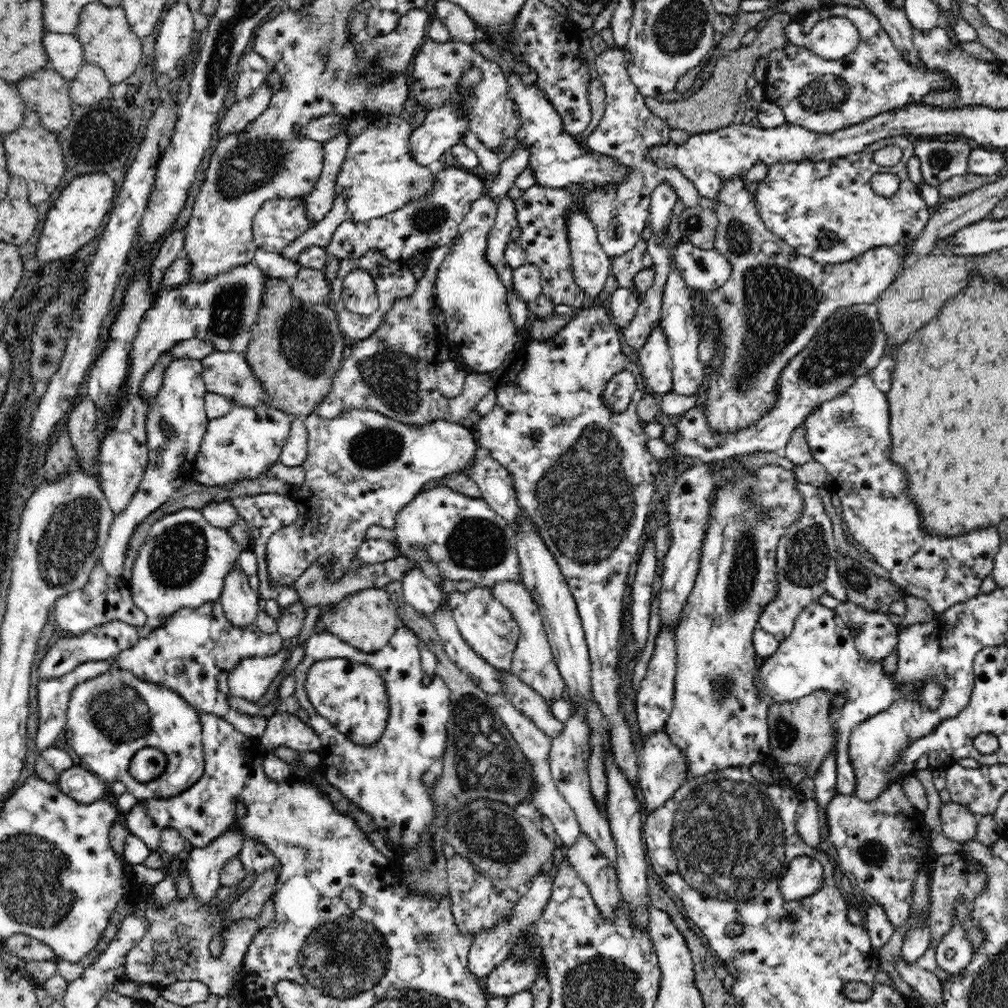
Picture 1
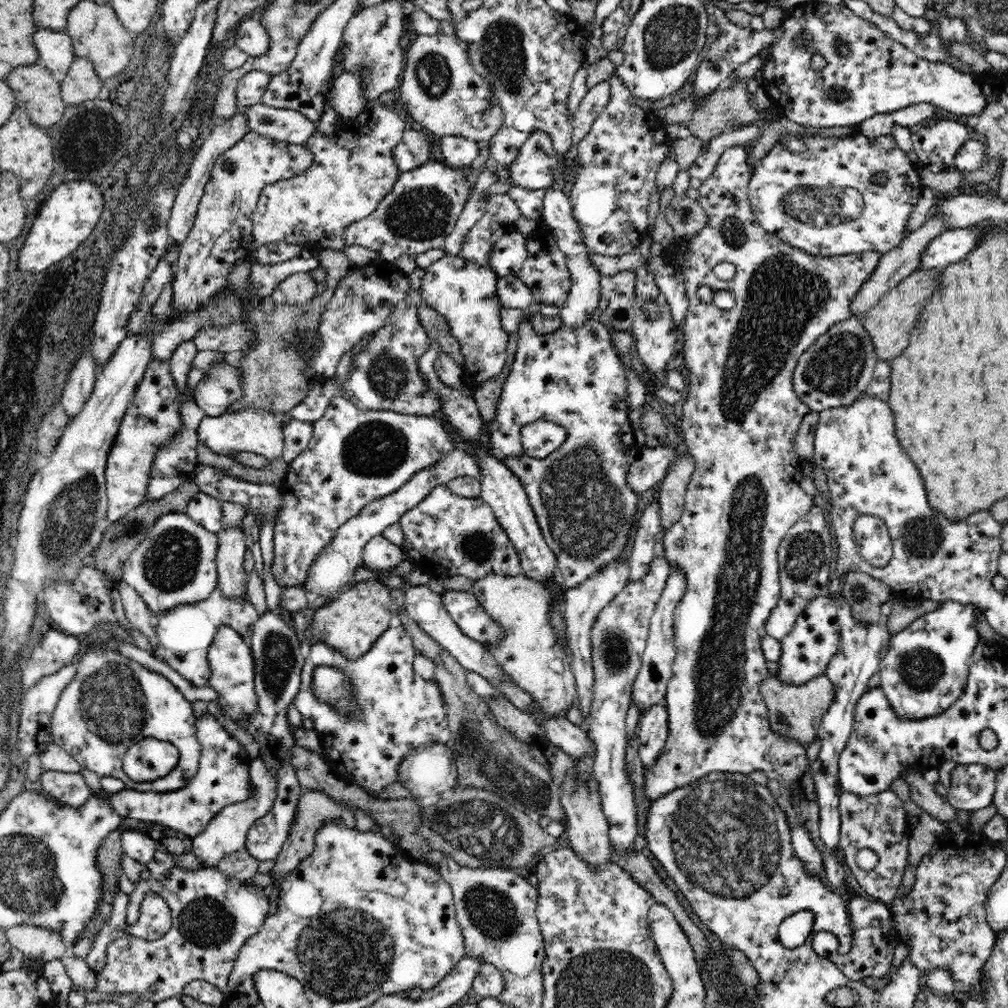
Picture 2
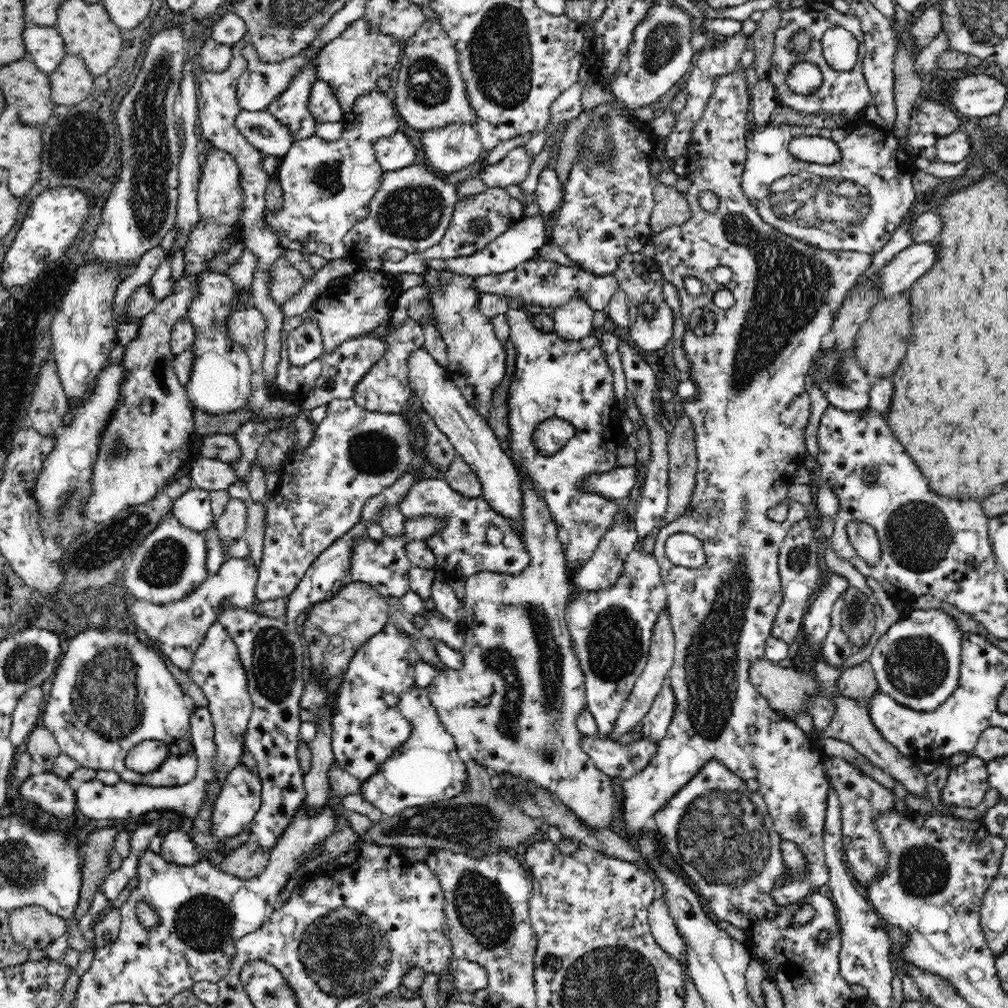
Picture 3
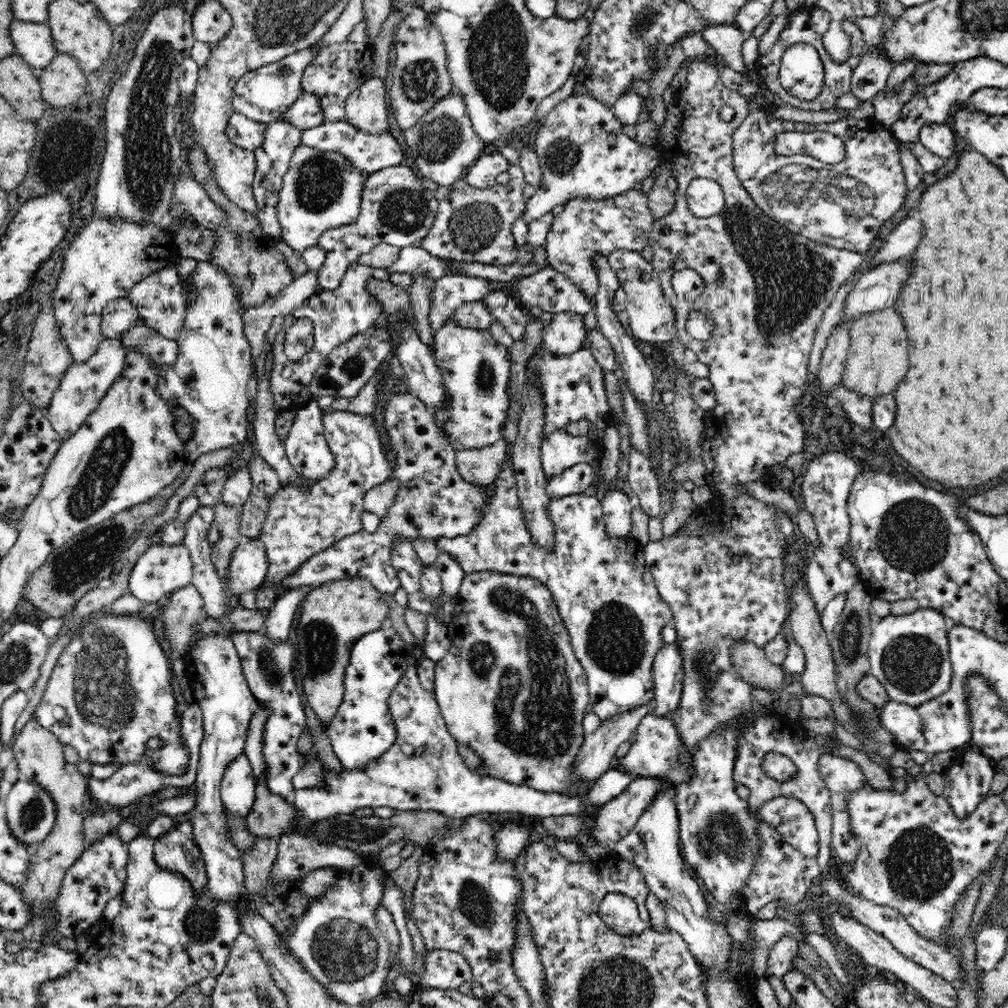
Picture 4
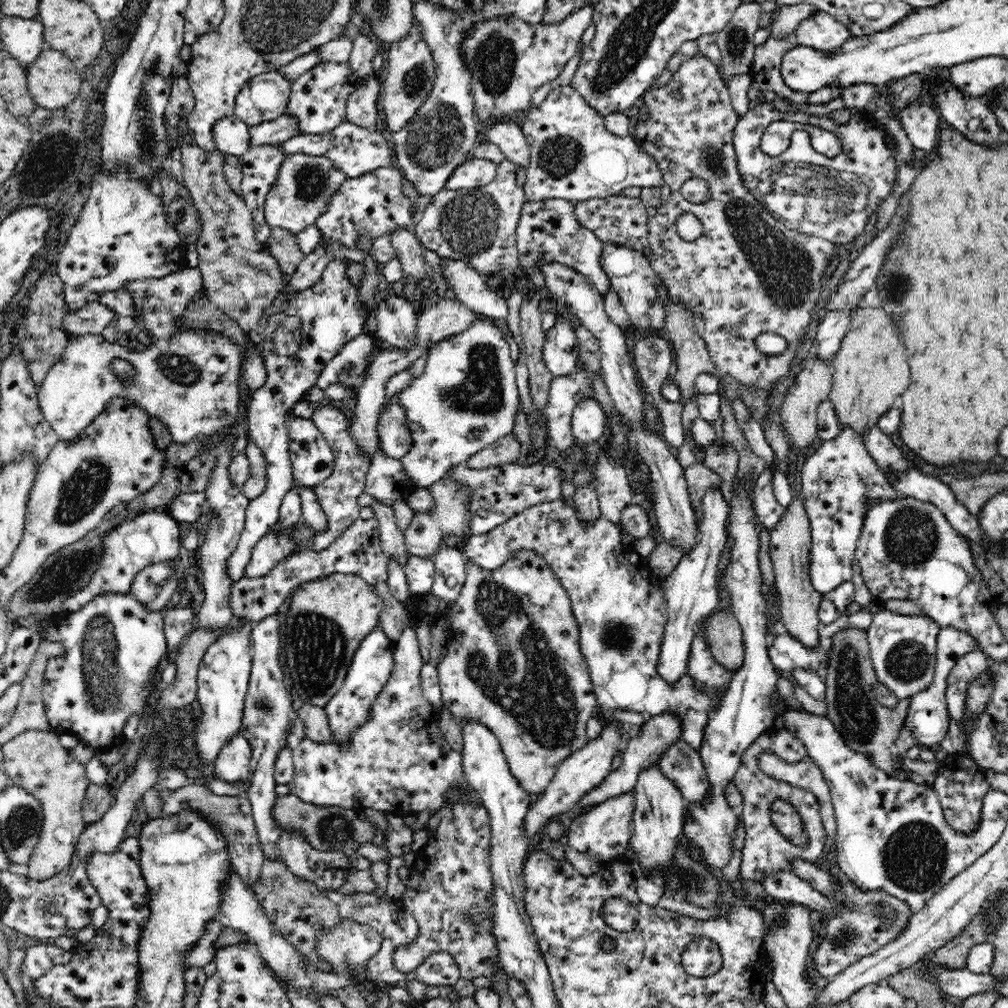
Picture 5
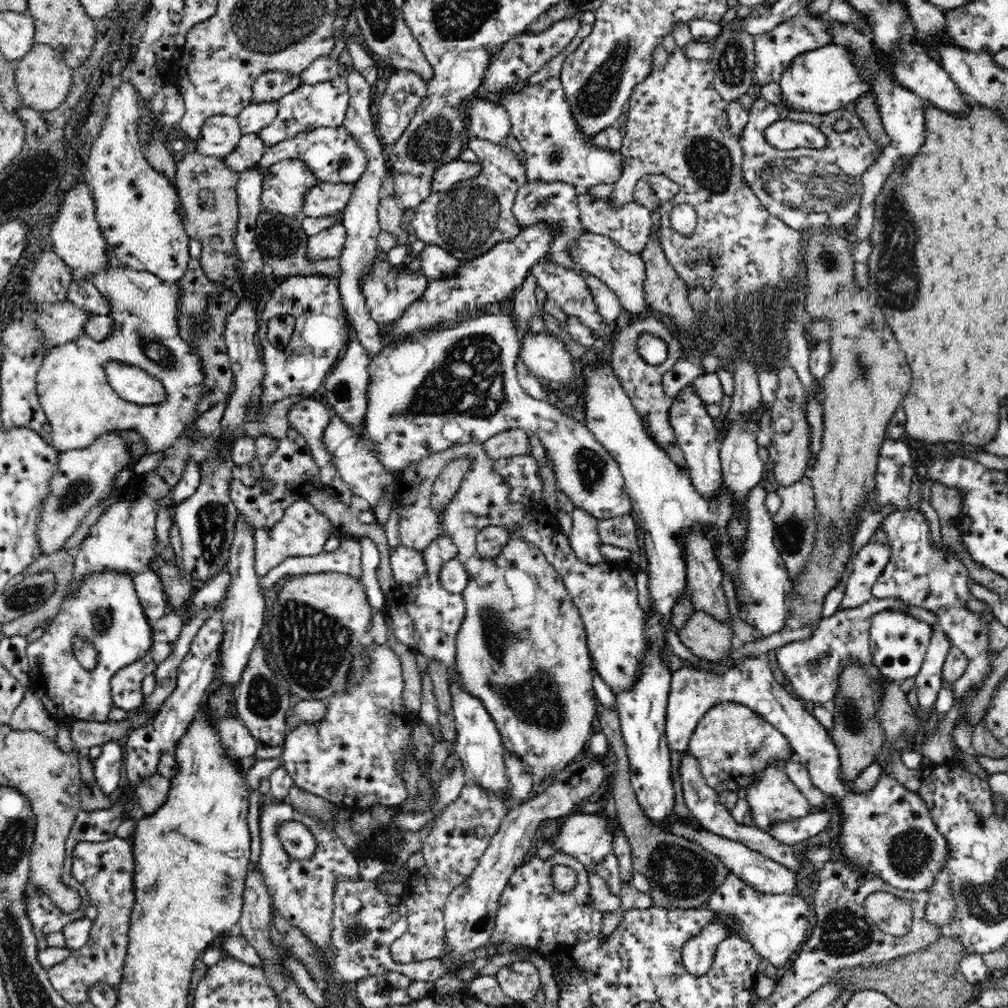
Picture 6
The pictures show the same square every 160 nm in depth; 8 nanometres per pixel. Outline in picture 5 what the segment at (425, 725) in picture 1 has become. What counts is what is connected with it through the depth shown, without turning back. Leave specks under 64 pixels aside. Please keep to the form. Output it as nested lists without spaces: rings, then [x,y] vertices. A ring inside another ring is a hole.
[[[376,629],[358,645],[340,690],[330,698],[324,708],[329,718],[331,733],[336,739],[348,739],[353,728],[368,719],[372,702],[388,682],[388,676],[392,674],[392,654],[396,647],[396,642],[391,641],[383,631]]]

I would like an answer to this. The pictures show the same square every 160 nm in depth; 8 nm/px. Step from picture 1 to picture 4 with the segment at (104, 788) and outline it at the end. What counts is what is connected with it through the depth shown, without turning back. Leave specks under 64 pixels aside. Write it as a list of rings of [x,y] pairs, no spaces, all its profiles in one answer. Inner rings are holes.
[[[18,779],[8,794],[10,831],[21,845],[44,842],[56,825],[56,805],[52,797],[34,781]]]

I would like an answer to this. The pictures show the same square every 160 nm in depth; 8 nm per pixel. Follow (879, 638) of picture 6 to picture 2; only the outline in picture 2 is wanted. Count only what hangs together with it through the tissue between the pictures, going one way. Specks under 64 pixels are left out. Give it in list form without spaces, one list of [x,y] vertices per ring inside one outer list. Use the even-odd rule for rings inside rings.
[[[943,601],[941,605],[896,633],[890,640],[888,651],[880,658],[877,671],[880,673],[880,688],[900,718],[928,718],[942,714],[964,694],[968,682],[968,664],[976,644],[983,639],[976,630],[977,620],[984,615],[976,605],[962,605],[956,601]]]

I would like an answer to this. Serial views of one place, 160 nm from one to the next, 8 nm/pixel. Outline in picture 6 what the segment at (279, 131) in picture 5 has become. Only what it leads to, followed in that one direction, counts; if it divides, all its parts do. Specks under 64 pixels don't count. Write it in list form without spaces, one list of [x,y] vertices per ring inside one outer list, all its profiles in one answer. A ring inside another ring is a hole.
[[[258,133],[243,134],[234,150],[228,157],[224,158],[224,165],[238,174],[251,166],[257,165],[263,158],[266,146],[260,139]]]

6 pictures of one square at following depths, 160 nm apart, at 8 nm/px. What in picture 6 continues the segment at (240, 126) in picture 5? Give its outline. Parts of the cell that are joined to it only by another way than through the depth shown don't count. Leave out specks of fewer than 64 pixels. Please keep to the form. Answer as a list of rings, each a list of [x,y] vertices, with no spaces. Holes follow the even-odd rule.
[[[214,115],[207,118],[192,149],[203,156],[222,159],[228,157],[236,150],[236,145],[243,135],[236,119],[237,117],[230,115]]]

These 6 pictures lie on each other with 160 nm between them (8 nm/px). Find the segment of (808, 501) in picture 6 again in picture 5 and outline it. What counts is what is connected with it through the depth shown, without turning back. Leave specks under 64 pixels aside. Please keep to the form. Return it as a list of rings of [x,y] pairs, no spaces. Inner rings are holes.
[[[802,500],[790,502],[780,524],[770,530],[769,554],[775,570],[775,587],[781,612],[780,628],[804,646],[818,646],[820,600],[822,595],[812,586],[810,574],[812,535],[811,526]]]

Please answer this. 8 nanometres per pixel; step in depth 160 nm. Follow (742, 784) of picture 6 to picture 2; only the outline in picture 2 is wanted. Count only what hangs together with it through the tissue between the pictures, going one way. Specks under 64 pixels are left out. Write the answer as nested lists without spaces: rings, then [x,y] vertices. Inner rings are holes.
[[[446,485],[436,486],[415,507],[407,510],[399,520],[403,532],[401,547],[406,558],[410,559],[415,568],[434,578],[449,579],[450,576],[467,576],[476,581],[488,574],[522,575],[523,568],[515,546],[498,522],[492,507],[484,502],[482,497],[466,498],[453,494]],[[654,557],[642,580],[629,582],[598,614],[593,623],[592,708],[589,734],[595,742],[593,774],[599,785],[601,806],[609,824],[609,840],[618,851],[632,851],[638,838],[638,814],[634,787],[626,773],[626,710],[630,706],[632,684],[638,674],[647,645],[648,632],[656,603],[671,576],[673,566],[664,557]]]

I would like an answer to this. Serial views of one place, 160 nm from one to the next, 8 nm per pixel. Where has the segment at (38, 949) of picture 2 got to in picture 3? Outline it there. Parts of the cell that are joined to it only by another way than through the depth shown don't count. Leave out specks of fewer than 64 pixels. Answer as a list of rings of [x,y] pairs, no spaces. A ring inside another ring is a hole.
[[[32,906],[10,911],[9,927],[14,940],[28,949],[45,949],[67,932],[63,918]]]

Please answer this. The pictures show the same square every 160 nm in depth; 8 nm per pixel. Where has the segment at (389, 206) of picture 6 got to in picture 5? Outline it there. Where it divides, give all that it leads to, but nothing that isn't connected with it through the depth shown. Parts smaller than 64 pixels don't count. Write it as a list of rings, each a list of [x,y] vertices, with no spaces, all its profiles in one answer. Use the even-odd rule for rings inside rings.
[[[400,228],[389,235],[395,248],[397,259],[401,262],[404,281],[413,282],[419,278],[428,278],[424,265],[424,252],[427,248],[418,240],[413,231]]]

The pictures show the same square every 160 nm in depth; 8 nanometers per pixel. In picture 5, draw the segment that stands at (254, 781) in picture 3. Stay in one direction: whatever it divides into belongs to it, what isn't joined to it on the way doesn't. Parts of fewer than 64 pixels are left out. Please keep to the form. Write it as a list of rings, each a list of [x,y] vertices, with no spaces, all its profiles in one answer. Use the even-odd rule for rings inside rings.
[[[233,735],[214,762],[216,778],[224,782],[244,782],[250,774],[252,751],[247,738]]]

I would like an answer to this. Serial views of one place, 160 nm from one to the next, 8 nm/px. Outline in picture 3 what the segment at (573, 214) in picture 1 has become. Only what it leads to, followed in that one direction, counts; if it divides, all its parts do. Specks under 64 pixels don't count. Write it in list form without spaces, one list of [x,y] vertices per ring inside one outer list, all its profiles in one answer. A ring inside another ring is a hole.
[[[553,165],[547,167],[540,173],[534,195],[540,207],[539,212],[541,212],[543,220],[546,221],[546,218],[550,214],[555,214],[555,220],[556,214],[559,212],[562,202],[564,202],[564,193]],[[572,297],[566,304],[554,309],[553,330],[566,342],[582,340],[592,335],[594,312],[583,298]]]

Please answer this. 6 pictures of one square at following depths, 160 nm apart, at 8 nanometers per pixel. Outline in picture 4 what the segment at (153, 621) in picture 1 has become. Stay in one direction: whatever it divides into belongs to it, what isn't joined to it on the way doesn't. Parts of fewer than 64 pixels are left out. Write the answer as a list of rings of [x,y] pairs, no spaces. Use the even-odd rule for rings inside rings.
[[[183,542],[173,545],[152,543],[132,567],[129,576],[129,588],[131,594],[142,602],[162,603],[176,589],[188,586],[191,580],[192,559],[190,559],[190,551]]]

